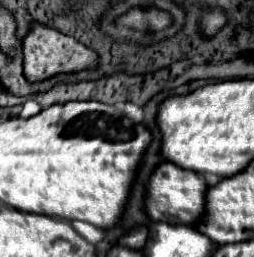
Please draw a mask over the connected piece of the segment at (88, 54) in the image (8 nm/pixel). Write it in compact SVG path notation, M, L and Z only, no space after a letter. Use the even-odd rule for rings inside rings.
M33 25L31 31L27 33L27 37L23 39L23 53L25 53L25 77L33 83L33 81L41 81L47 79L51 75L57 73L71 73L71 71L81 71L87 67L93 67L97 63L97 53L87 49L85 45L81 45L79 41L75 41L69 35L59 33L53 27L45 27L45 25Z

